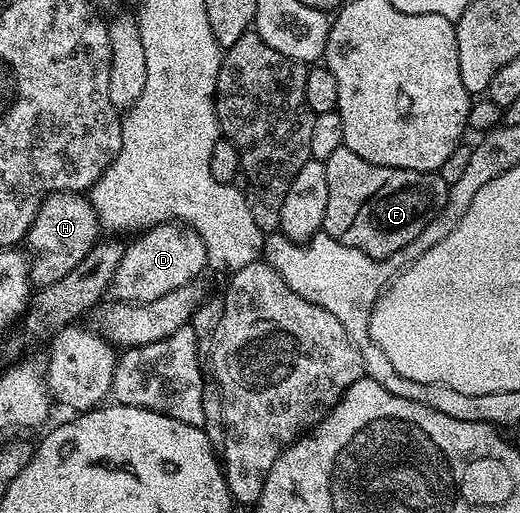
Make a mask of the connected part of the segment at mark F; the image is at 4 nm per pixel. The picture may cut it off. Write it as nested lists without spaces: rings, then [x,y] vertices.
[[[344,147],[333,150],[325,161],[325,182],[329,182],[329,206],[325,206],[322,231],[379,260],[409,246],[441,214],[449,187],[438,172],[377,166]]]

